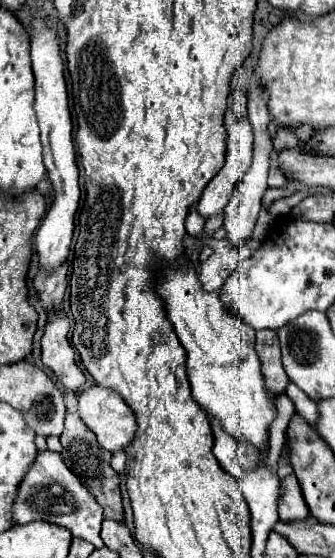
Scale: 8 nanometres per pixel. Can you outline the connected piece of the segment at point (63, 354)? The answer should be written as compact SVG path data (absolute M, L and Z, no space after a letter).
M64 311L48 317L42 335L42 363L50 367L50 371L62 381L68 391L78 393L84 383L84 373L76 365L76 353L68 343L68 331L70 321Z

